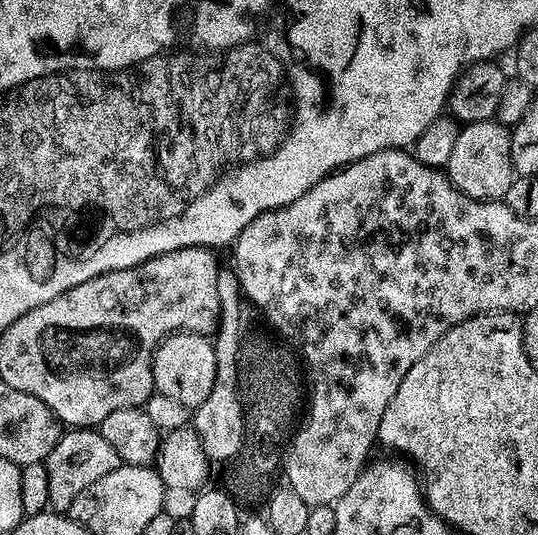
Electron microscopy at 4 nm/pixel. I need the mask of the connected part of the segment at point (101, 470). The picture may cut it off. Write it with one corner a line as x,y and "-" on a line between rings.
71,428
60,433
53,452
45,460
49,472
49,506
55,512
67,512
92,486
98,486
109,472
120,469
119,453
95,428

